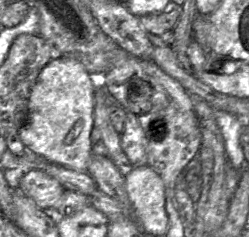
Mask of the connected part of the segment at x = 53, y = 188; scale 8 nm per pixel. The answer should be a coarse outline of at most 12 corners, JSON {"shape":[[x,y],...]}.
{"shape":[[43,169],[25,173],[20,189],[45,211],[65,192]]}

